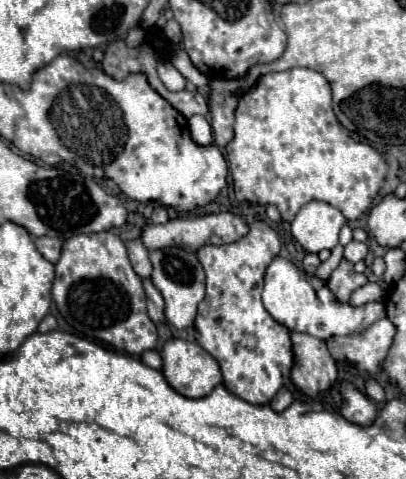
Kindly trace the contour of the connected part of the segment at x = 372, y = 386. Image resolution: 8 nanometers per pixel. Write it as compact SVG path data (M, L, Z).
M373 378L366 379L366 394L376 403L386 401L385 391L382 386Z

